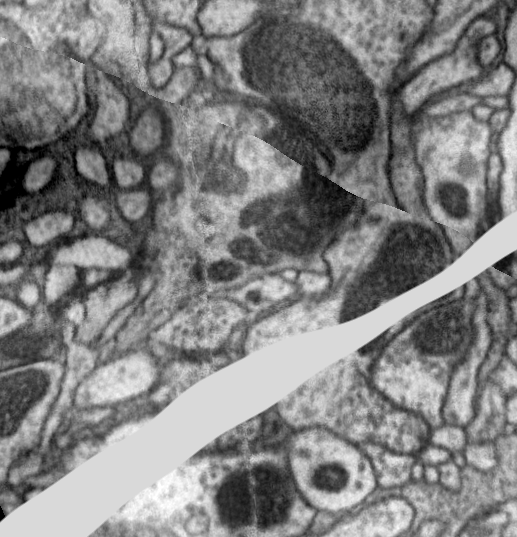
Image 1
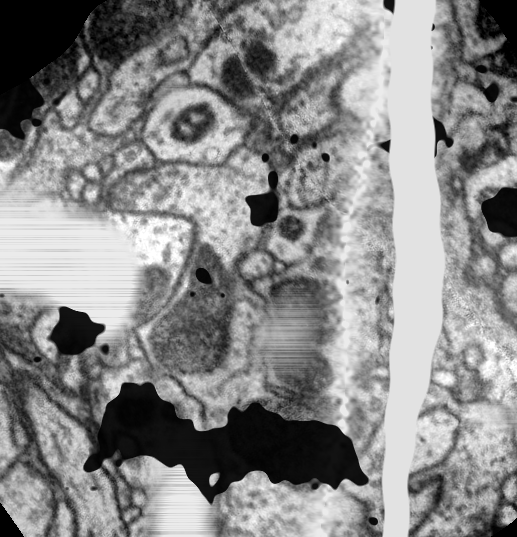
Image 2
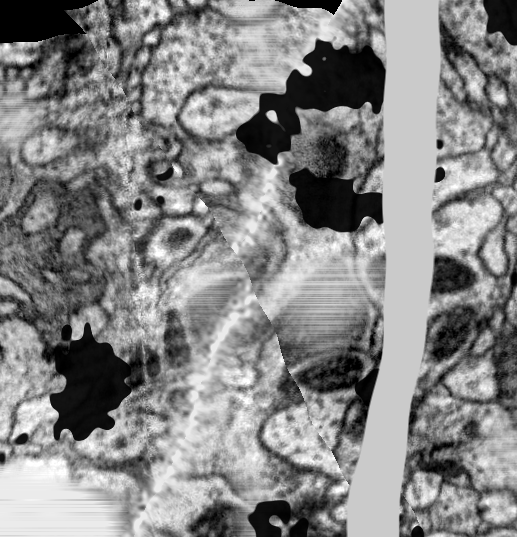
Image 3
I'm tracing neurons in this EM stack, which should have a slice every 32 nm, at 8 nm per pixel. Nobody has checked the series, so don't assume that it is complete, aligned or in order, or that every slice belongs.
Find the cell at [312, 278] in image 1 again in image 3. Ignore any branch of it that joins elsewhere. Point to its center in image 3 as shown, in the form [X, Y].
[243, 376]

